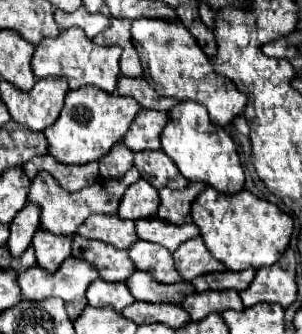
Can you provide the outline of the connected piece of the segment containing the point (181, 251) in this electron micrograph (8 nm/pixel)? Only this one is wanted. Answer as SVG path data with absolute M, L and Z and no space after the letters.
M193 237L189 241L185 241L175 253L175 267L179 271L179 275L185 281L193 281L199 275L207 275L207 273L215 273L215 271L225 271L225 265L221 265L221 261L217 261L209 249L205 249L201 237Z

